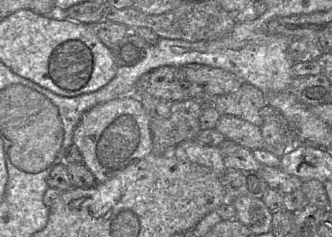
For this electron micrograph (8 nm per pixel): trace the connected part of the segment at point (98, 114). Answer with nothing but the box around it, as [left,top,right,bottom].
[73,96,154,183]

